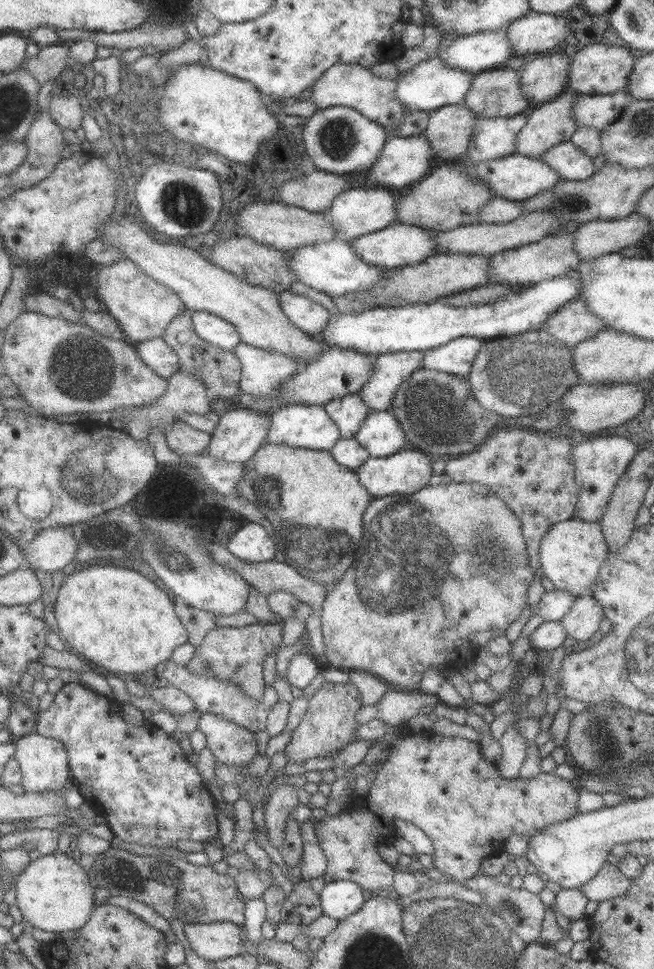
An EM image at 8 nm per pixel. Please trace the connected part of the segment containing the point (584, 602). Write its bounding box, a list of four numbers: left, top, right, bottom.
[559,593,603,643]

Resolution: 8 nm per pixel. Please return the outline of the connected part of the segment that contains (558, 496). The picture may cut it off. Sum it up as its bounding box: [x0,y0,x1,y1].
[443,428,580,576]

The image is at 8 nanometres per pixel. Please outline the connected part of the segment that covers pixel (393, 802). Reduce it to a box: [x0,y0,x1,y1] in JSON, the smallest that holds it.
[314,732,578,894]

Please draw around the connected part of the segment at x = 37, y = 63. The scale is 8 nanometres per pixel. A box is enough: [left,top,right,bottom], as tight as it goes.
[19,43,70,85]

